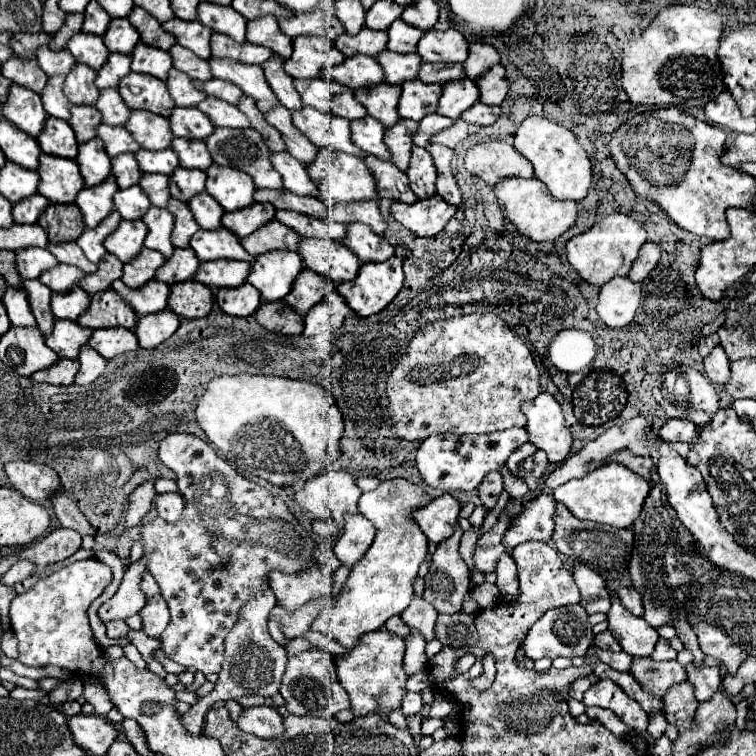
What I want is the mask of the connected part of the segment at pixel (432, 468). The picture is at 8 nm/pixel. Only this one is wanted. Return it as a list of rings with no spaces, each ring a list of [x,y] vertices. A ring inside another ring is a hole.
[[[510,429],[510,431],[496,431],[488,435],[432,435],[418,447],[416,465],[420,469],[420,475],[426,485],[442,491],[458,489],[458,491],[472,491],[482,483],[484,475],[488,471],[498,471],[502,463],[510,457],[514,449],[518,449],[522,443],[528,441],[528,435],[524,429]]]

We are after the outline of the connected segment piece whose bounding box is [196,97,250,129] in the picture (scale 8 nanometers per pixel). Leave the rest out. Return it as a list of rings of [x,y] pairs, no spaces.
[[[206,97],[202,103],[196,105],[214,127],[236,127],[236,129],[248,129],[250,123],[242,111],[236,109],[236,105],[230,105],[226,101],[220,101],[216,97]]]

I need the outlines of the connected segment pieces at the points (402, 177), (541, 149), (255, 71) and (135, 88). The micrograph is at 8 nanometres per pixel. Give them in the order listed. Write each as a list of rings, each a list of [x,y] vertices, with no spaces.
[[[366,155],[364,163],[376,181],[378,197],[386,197],[392,201],[402,201],[402,203],[414,203],[416,201],[416,195],[408,187],[406,173],[400,171],[398,167],[394,167],[394,163],[382,161],[374,155]]]
[[[526,117],[514,135],[514,149],[532,163],[534,177],[540,179],[556,199],[580,201],[586,197],[592,181],[592,165],[570,129],[544,117]]]
[[[210,57],[208,65],[210,65],[210,71],[214,77],[234,83],[246,95],[250,95],[262,113],[270,111],[270,107],[278,103],[276,95],[272,93],[268,81],[264,77],[262,67],[258,67],[258,65],[252,67],[246,63],[236,63],[230,59],[216,59],[216,57]]]
[[[128,73],[120,81],[118,91],[130,109],[146,109],[156,115],[168,117],[174,107],[174,101],[168,95],[166,83],[150,75]]]

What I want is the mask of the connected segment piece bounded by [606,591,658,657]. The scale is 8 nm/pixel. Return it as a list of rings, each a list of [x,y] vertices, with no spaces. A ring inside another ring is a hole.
[[[610,591],[612,607],[608,615],[608,631],[618,639],[622,649],[632,657],[650,657],[654,651],[654,643],[658,641],[658,633],[650,627],[642,617],[634,617],[626,611],[614,591]]]

